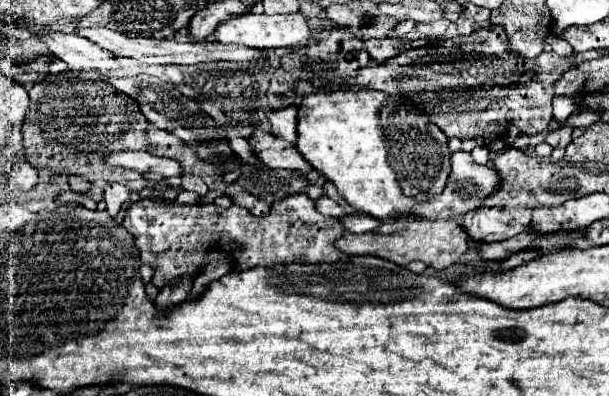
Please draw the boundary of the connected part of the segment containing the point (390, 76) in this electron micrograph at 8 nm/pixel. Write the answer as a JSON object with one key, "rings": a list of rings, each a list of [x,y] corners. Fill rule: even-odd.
{"rings":[[[489,25],[471,35],[409,49],[391,61],[361,67],[359,73],[351,77],[351,85],[357,81],[359,85],[391,95],[423,95],[423,113],[427,113],[447,137],[459,137],[463,151],[471,151],[475,145],[489,145],[507,135],[511,125],[527,135],[545,133],[553,119],[552,85],[577,61],[583,61],[583,53],[575,53],[571,63],[553,51],[541,53],[537,59],[525,59],[509,49],[509,39],[501,25]],[[507,113],[511,113],[513,119],[505,119]]]}

